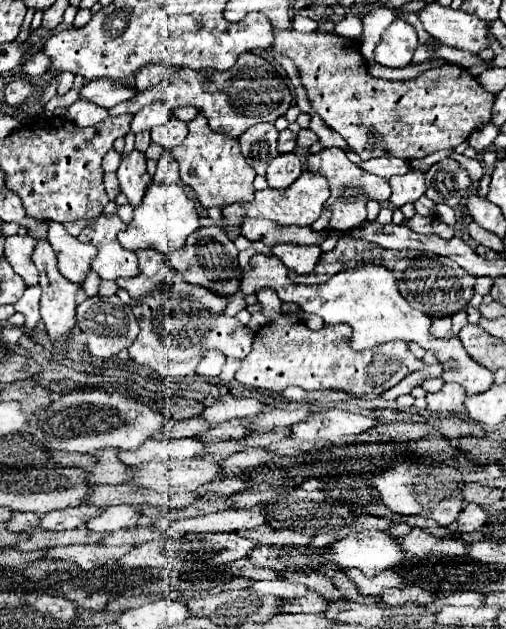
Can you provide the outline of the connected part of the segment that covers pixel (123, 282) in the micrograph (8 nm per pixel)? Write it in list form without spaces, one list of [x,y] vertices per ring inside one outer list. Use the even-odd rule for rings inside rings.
[[[140,250],[136,252],[140,260],[140,274],[136,278],[120,278],[118,286],[124,288],[132,298],[140,300],[146,296],[152,296],[158,288],[172,286],[172,266],[168,266],[168,260],[156,252],[156,250]]]

